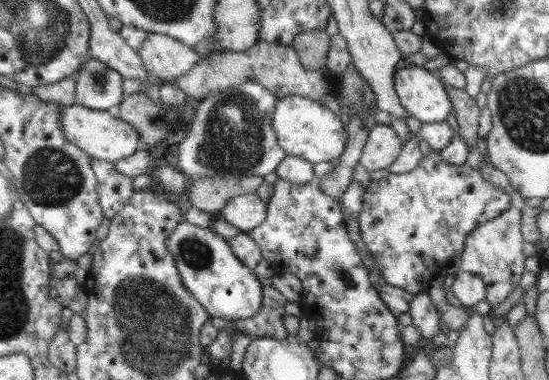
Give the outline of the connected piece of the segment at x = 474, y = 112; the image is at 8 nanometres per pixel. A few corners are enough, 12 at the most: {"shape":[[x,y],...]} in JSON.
{"shape":[[439,78],[458,125],[458,139],[475,147],[479,109],[476,101]]}

